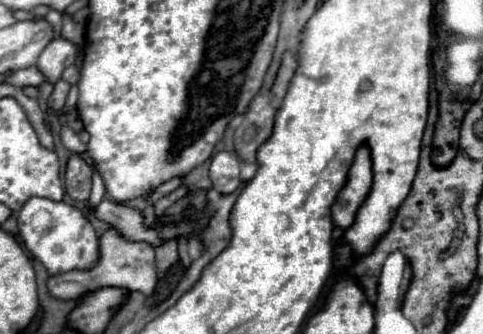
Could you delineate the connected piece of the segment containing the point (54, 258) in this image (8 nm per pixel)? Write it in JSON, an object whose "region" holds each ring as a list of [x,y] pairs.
{"region":[[[33,196],[23,204],[17,222],[25,248],[45,264],[51,276],[69,270],[87,270],[93,268],[99,260],[99,240],[95,236],[95,230],[85,214],[71,204]]]}

